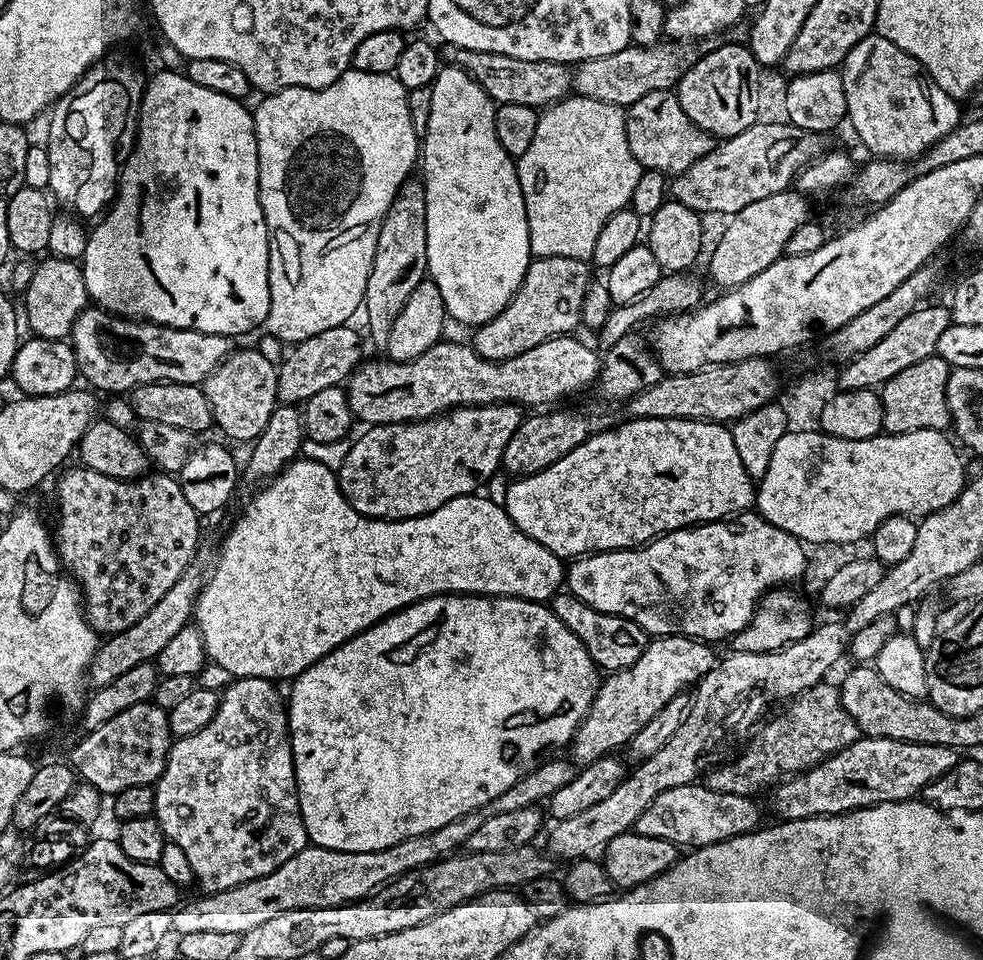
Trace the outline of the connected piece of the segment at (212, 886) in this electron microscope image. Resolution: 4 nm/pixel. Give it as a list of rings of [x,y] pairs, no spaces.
[[[228,676],[221,679],[220,685],[211,693],[212,706],[206,718],[194,730],[169,739],[164,745],[164,753],[154,775],[146,781],[148,807],[146,814],[154,822],[163,839],[174,842],[182,854],[184,863],[184,880],[188,882],[187,891],[193,896],[214,894],[214,890],[230,890],[230,886],[242,886],[278,870],[291,856],[305,847],[304,828],[300,825],[300,815],[296,809],[296,786],[292,782],[292,757],[290,744],[286,739],[286,716],[282,711],[282,700],[276,697],[272,689],[273,681],[263,676]]]

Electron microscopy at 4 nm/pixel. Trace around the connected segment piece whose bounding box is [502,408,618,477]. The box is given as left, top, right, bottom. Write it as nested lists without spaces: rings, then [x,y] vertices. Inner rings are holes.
[[[604,408],[601,412],[592,412],[587,416],[584,412],[552,412],[556,410],[544,410],[541,416],[529,415],[518,426],[518,430],[506,442],[504,459],[502,461],[503,471],[516,472],[517,477],[538,474],[549,468],[558,458],[570,454],[582,442],[586,442],[590,434],[601,430],[616,427],[618,417],[610,409]]]

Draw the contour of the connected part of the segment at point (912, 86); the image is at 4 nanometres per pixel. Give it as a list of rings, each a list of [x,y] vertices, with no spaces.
[[[883,38],[853,46],[844,57],[839,74],[846,94],[847,119],[852,119],[852,128],[856,131],[857,138],[872,151],[873,157],[901,162],[909,162],[908,160],[914,159],[915,156],[923,157],[932,145],[950,134],[957,124],[961,123],[961,105],[957,100],[946,94],[946,90],[942,90],[942,86],[933,82],[931,76],[922,74],[921,69],[914,66],[912,57],[898,48],[893,48]]]

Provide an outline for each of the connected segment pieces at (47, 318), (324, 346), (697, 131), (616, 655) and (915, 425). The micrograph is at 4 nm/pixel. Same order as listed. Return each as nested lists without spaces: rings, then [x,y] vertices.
[[[44,258],[41,264],[37,263],[32,269],[32,281],[28,283],[27,288],[22,293],[24,299],[24,308],[22,304],[22,316],[28,319],[28,332],[32,336],[41,336],[42,338],[52,340],[64,340],[69,335],[76,319],[80,317],[81,312],[90,304],[90,288],[86,285],[86,277],[79,263],[71,260],[57,260],[55,258]]]
[[[342,325],[302,342],[295,343],[284,362],[280,362],[276,377],[278,378],[277,401],[284,406],[298,406],[309,400],[321,390],[337,387],[355,372],[362,356],[362,340],[351,325]]]
[[[667,87],[646,92],[642,98],[627,105],[624,125],[630,150],[644,170],[679,174],[714,147],[713,137],[690,119],[686,110],[682,110],[679,95]]]
[[[561,590],[550,601],[552,613],[566,626],[576,637],[582,646],[590,654],[590,658],[596,663],[597,669],[605,673],[617,672],[626,666],[634,666],[638,658],[646,650],[650,639],[647,632],[643,632],[630,618],[622,618],[618,614],[606,614],[594,610],[582,598],[578,598],[573,592]]]
[[[938,355],[922,358],[907,370],[894,374],[879,389],[884,401],[884,432],[944,432],[952,423],[948,409],[948,363]]]

